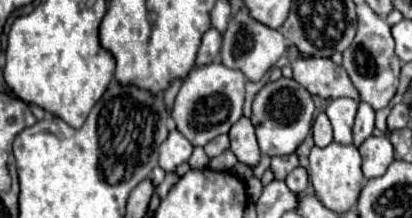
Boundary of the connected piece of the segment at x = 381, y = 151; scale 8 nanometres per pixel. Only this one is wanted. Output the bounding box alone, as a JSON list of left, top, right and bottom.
[358,135,394,179]

